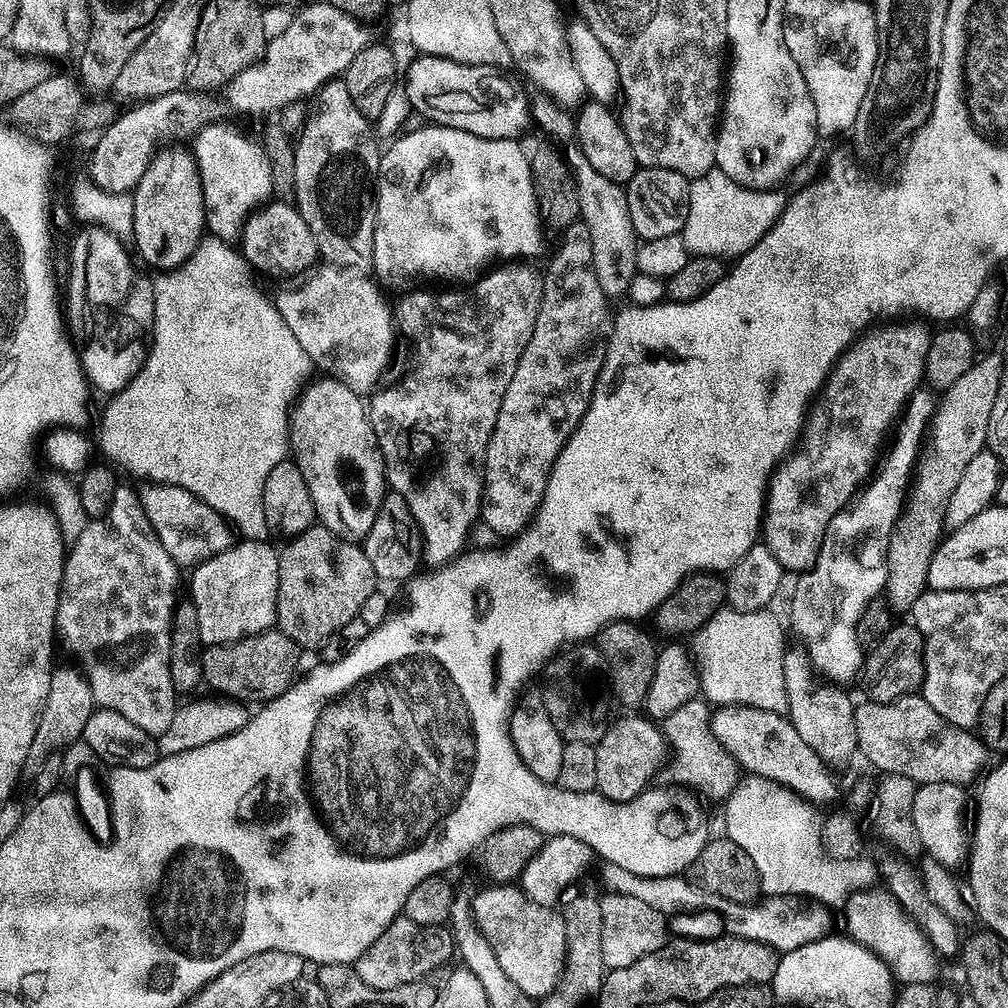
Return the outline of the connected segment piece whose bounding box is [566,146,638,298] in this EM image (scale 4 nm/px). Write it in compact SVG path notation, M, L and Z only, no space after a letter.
M572 146L568 156L566 152L566 162L570 167L571 175L574 177L574 191L578 194L578 202L580 203L580 220L582 226L590 234L594 278L598 278L598 286L602 286L605 296L609 298L627 297L628 287L632 285L632 279L638 275L636 270L638 237L634 230L634 222L630 222L630 206L628 205L625 185L610 182L610 178L598 174L598 170L594 170L594 166L590 166L590 162L586 162L586 154L582 154L579 147Z

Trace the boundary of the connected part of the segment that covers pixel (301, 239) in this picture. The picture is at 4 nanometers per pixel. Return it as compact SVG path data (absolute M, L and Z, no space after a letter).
M267 203L257 214L248 217L242 233L242 255L257 273L303 277L317 263L315 260L318 260L314 234L310 234L310 226L306 226L302 214L291 203L276 203Z

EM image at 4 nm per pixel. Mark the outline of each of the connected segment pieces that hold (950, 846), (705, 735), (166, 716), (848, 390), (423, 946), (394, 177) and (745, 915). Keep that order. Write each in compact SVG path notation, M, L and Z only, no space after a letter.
M932 782L917 787L912 802L912 823L915 824L921 849L934 861L956 870L971 853L971 831L966 824L966 794L961 785Z
M697 698L678 706L674 714L670 714L661 723L661 731L669 749L676 750L676 766L674 776L677 781L697 780L704 784L704 792L712 800L727 801L738 783L738 765L722 743L721 737L712 732L712 724L704 724L704 713L709 711L709 705L703 699Z
M117 498L110 502L110 510L103 518L89 520L88 525L82 530L82 534L78 534L75 540L71 541L64 561L64 577L60 583L60 597L56 611L56 632L59 643L61 640L76 655L77 662L75 661L75 663L78 665L79 671L83 673L84 679L87 680L95 703L102 708L118 710L118 714L130 718L130 722L134 722L134 726L142 726L142 730L146 730L146 734L157 738L166 734L170 722L174 722L174 714L178 707L178 694L174 690L174 682L170 682L170 638L172 637L172 619L176 613L178 597L181 595L181 593L179 594L180 575L182 575L180 565L174 562L174 558L170 558L170 554L166 554L166 546L162 546L162 542L158 542L139 499Z
M888 324L885 328L875 328L865 331L841 352L806 413L804 427L794 447L780 461L768 481L762 543L789 573L799 574L814 566L820 557L820 547L830 522L838 513L845 511L857 493L868 484L881 459L880 447L884 439L887 436L889 439L894 425L924 380L924 359L933 333L927 332L920 324Z
M403 914L397 916L356 960L354 967L358 978L371 988L390 990L431 977L435 968L442 967L454 956L454 936L448 930L444 926L418 926L418 922L410 922Z
M427 126L414 133L404 132L396 136L387 145L389 148L383 149L380 157L380 172L376 175L376 229L372 259L372 272L375 279L381 285L392 283L396 288L402 287L411 276L425 276L428 280L464 280L467 276L475 277L483 273L493 262L512 262L517 258L528 258L524 256L538 255L544 248L544 232L540 229L540 224L542 225L540 203L536 201L538 189L536 181L532 178L532 162L529 153L523 152L518 145L516 140L487 140L457 128L443 126Z
M608 864L608 892L626 894L630 898L638 898L649 906L654 906L665 918L673 918L679 912L696 912L705 908L708 912L717 912L724 919L727 935L737 936L769 944L771 948L783 954L798 950L798 946L806 946L810 942L820 940L833 931L832 916L829 905L819 900L810 900L802 896L769 896L757 899L750 904L730 902L730 898L722 898L713 892L707 892L687 875L675 876L643 876L625 870L622 866Z

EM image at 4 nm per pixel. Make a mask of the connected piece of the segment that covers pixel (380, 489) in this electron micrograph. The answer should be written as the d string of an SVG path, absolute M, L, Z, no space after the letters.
M320 379L324 380L314 380L301 391L293 407L288 421L290 456L310 486L310 498L316 507L317 521L338 538L363 542L366 534L370 534L370 526L374 526L374 518L378 518L378 510L384 501L384 455L368 421L368 410L361 393L350 390L350 386L340 380Z

